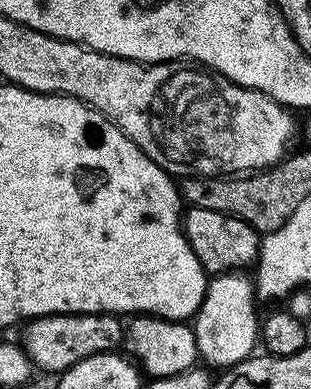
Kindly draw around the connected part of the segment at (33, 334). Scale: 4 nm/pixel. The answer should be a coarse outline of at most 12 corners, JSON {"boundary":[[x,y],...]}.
{"boundary":[[114,313],[42,315],[20,338],[37,370],[118,351]]}

